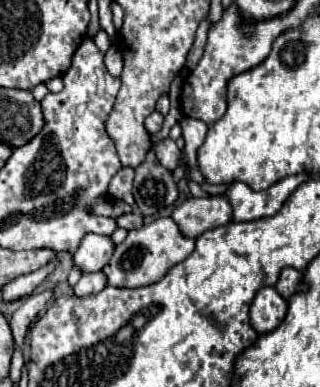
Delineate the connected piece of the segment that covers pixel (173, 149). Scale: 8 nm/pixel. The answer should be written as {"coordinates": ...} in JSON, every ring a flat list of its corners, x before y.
{"coordinates":[[170,137,158,141,158,143,154,145,154,153,156,153,158,161,160,161,166,169,170,169,170,171,180,163,180,149,176,147,176,143,174,143]]}

